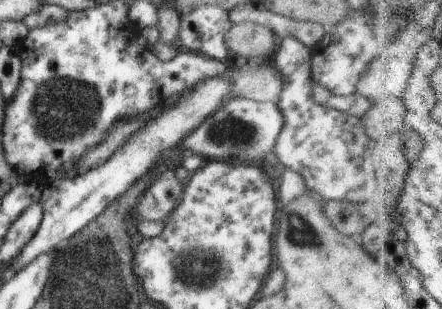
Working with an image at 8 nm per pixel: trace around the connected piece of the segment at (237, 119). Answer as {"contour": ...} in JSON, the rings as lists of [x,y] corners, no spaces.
{"contour":[[[232,99],[229,103],[220,106],[198,128],[195,128],[182,141],[183,151],[187,154],[196,154],[206,160],[233,160],[245,163],[265,163],[265,155],[269,155],[275,145],[275,140],[281,131],[284,122],[282,111],[271,103],[257,103],[251,99]]]}

